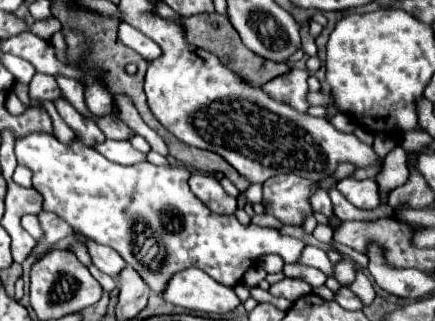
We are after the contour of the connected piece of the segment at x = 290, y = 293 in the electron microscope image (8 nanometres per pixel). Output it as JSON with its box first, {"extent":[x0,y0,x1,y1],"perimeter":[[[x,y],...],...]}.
{"extent":[270,279,312,301],"perimeter":[[[282,279],[280,283],[274,283],[270,287],[270,293],[276,297],[286,297],[288,301],[296,301],[302,295],[310,295],[312,285],[308,285],[306,281],[300,281],[300,279]]]}

